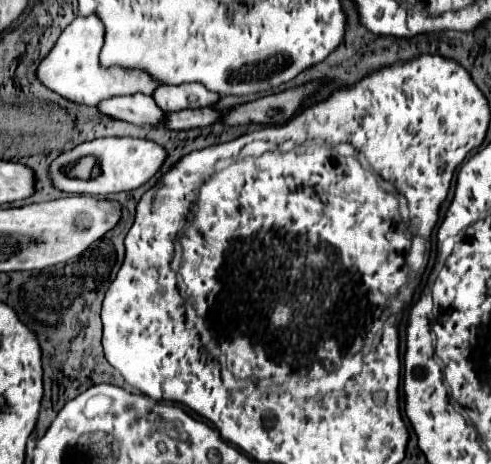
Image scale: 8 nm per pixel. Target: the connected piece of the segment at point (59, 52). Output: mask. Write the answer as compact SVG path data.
M77 16L59 36L53 50L47 54L47 58L37 66L37 78L43 86L59 94L61 98L67 98L69 102L97 106L101 100L121 94L153 94L153 90L159 86L159 82L151 80L145 72L137 70L121 70L111 68L105 70L99 66L99 52L103 46L103 24L97 16L81 18Z

